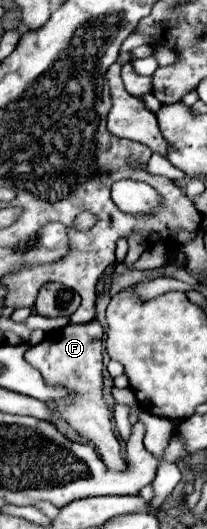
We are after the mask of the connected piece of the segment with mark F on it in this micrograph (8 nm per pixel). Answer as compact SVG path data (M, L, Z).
M96 320L88 324L68 324L60 330L48 332L40 344L26 350L24 358L44 376L48 384L62 384L74 392L72 398L58 404L58 412L80 436L94 442L102 462L112 472L122 472L126 468L126 462L120 454L120 442L114 436L108 418L110 410L102 398L102 332L104 330L100 322Z

